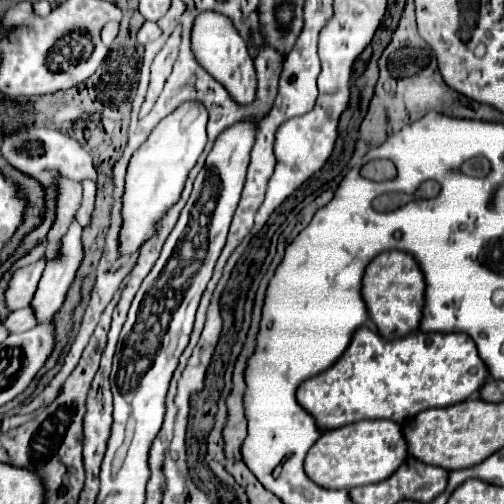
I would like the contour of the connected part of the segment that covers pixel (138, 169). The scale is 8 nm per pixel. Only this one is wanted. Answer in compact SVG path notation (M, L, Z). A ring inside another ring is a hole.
M197 102L179 106L173 114L157 124L151 136L131 156L125 174L125 192L121 200L121 230L119 230L119 258L127 258L157 234L159 222L167 210L181 198L189 170L195 166L199 154L207 144L207 110Z

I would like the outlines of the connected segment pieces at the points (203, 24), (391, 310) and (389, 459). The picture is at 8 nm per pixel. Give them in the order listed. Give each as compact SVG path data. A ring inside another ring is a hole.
M201 12L193 20L191 28L191 48L195 54L195 60L201 62L201 68L205 68L217 82L221 82L227 92L233 96L233 100L247 104L255 98L255 66L253 58L249 56L245 40L239 36L237 28L233 26L233 20L229 16L219 12Z
M399 250L377 254L365 268L361 296L365 300L369 318L377 326L377 334L383 336L383 340L397 340L419 328L425 304L425 280L411 254Z
M365 420L321 434L305 456L305 474L325 490L351 490L389 478L407 458L401 426L393 420Z

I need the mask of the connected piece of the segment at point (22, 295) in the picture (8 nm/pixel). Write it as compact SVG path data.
M41 258L31 266L17 268L11 274L9 288L5 290L5 306L7 306L9 312L15 312L19 308L29 306L29 302L31 302L35 290L37 290L43 268L45 268L45 260Z

